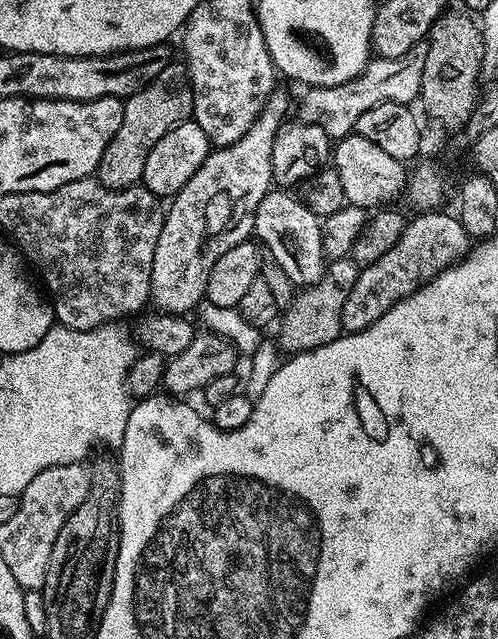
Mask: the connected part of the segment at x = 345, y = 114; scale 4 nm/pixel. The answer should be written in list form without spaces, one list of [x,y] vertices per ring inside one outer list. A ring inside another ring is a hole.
[[[426,42],[413,45],[409,53],[401,53],[401,57],[392,59],[372,58],[353,81],[345,81],[341,85],[329,85],[328,87],[312,87],[303,99],[302,118],[309,123],[315,123],[332,141],[344,139],[354,132],[357,125],[357,117],[361,113],[373,109],[373,105],[382,103],[414,104],[419,99],[421,89],[421,77],[425,69]],[[414,101],[414,102],[413,102]]]

